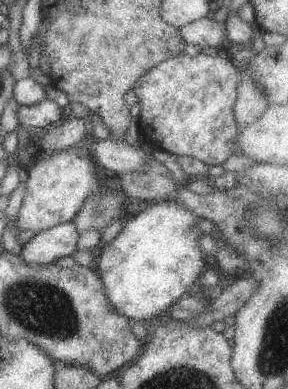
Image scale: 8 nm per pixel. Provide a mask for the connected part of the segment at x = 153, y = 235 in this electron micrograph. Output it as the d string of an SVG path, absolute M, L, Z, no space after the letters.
M159 198L124 222L109 242L95 248L94 271L101 282L103 300L111 312L127 322L151 327L162 320L161 315L171 304L196 286L206 269L205 256L197 244L200 232L193 228L193 220L198 217L173 201Z

